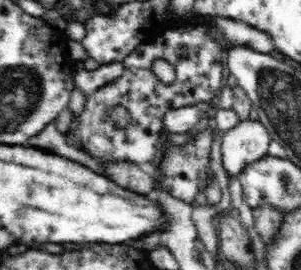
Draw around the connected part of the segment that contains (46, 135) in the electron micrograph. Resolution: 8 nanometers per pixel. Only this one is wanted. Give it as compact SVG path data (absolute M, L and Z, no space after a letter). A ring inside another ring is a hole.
M54 121L46 128L41 129L37 136L31 136L31 138L22 145L35 146L43 149L44 151L50 151L53 154L61 155L63 158L85 165L97 174L106 176L105 169L101 166L100 160L91 156L91 154L89 154L85 149L77 150L76 148L69 146L64 135L65 134L60 133L55 129Z

